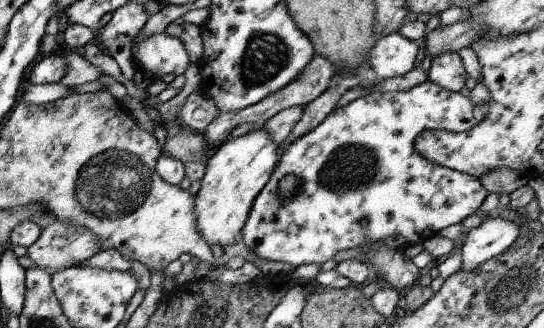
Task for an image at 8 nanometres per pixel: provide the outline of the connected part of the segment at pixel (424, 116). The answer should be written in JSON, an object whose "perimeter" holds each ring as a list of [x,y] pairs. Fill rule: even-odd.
{"perimeter":[[[427,80],[427,82],[419,84],[419,86],[415,86],[409,91],[403,90],[394,93],[374,92],[359,97],[347,105],[339,105],[315,130],[312,130],[310,133],[295,140],[295,142],[291,142],[287,146],[287,150],[283,153],[280,162],[272,172],[267,184],[265,184],[261,192],[257,195],[257,198],[255,198],[245,226],[241,230],[243,242],[259,258],[288,262],[291,266],[295,267],[301,264],[321,265],[323,262],[331,260],[341,250],[349,250],[349,248],[359,249],[367,246],[367,244],[375,244],[375,242],[377,244],[385,244],[385,246],[399,251],[405,251],[412,244],[419,244],[419,242],[423,244],[425,240],[428,240],[431,236],[435,236],[443,228],[447,228],[451,224],[463,222],[465,218],[471,216],[471,214],[475,214],[481,204],[483,204],[485,198],[487,198],[489,192],[475,176],[447,168],[446,166],[439,166],[437,163],[433,164],[427,160],[427,157],[421,155],[420,152],[415,152],[415,139],[425,130],[469,131],[477,123],[474,117],[474,104],[469,97],[465,97],[458,92],[451,92],[446,88],[441,88],[441,86],[437,86],[431,80]],[[287,174],[297,176],[299,182],[301,182],[301,188],[299,188],[299,192],[293,198],[281,198],[279,196],[279,180],[283,176],[287,176]]]}

